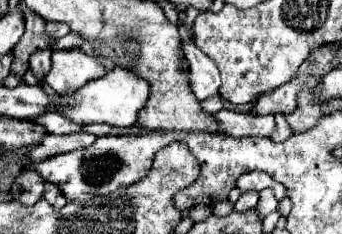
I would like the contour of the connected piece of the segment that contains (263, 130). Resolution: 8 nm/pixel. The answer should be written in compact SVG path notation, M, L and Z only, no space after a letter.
M220 110L216 114L216 120L220 122L220 132L234 136L234 138L242 138L242 136L264 136L268 138L274 128L274 116L252 116L252 114L240 114L240 112L232 112L232 110Z

